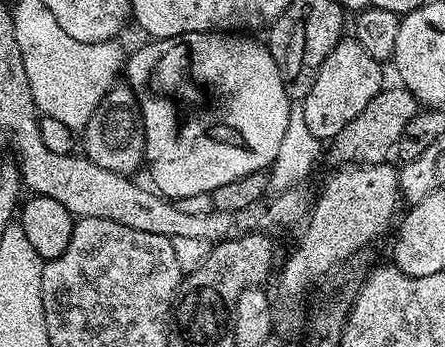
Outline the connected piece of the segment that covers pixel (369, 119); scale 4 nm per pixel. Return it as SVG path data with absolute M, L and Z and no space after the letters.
M400 84L394 86L394 90L380 90L371 100L371 104L367 104L367 108L363 108L363 112L359 112L359 116L355 116L355 120L351 120L351 124L347 124L347 128L343 128L343 132L339 132L328 143L330 156L341 162L337 164L383 162L394 153L403 132L419 114L419 104L413 93Z

